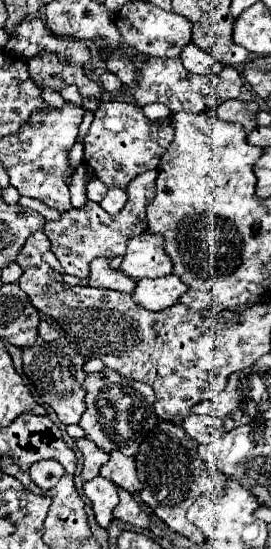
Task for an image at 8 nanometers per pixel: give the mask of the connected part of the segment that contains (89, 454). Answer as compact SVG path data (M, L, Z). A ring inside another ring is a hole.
M78 439L76 441L78 449L84 455L84 469L82 469L82 481L92 481L94 477L98 477L100 467L108 461L108 453L104 453L102 449L98 449L90 439Z

